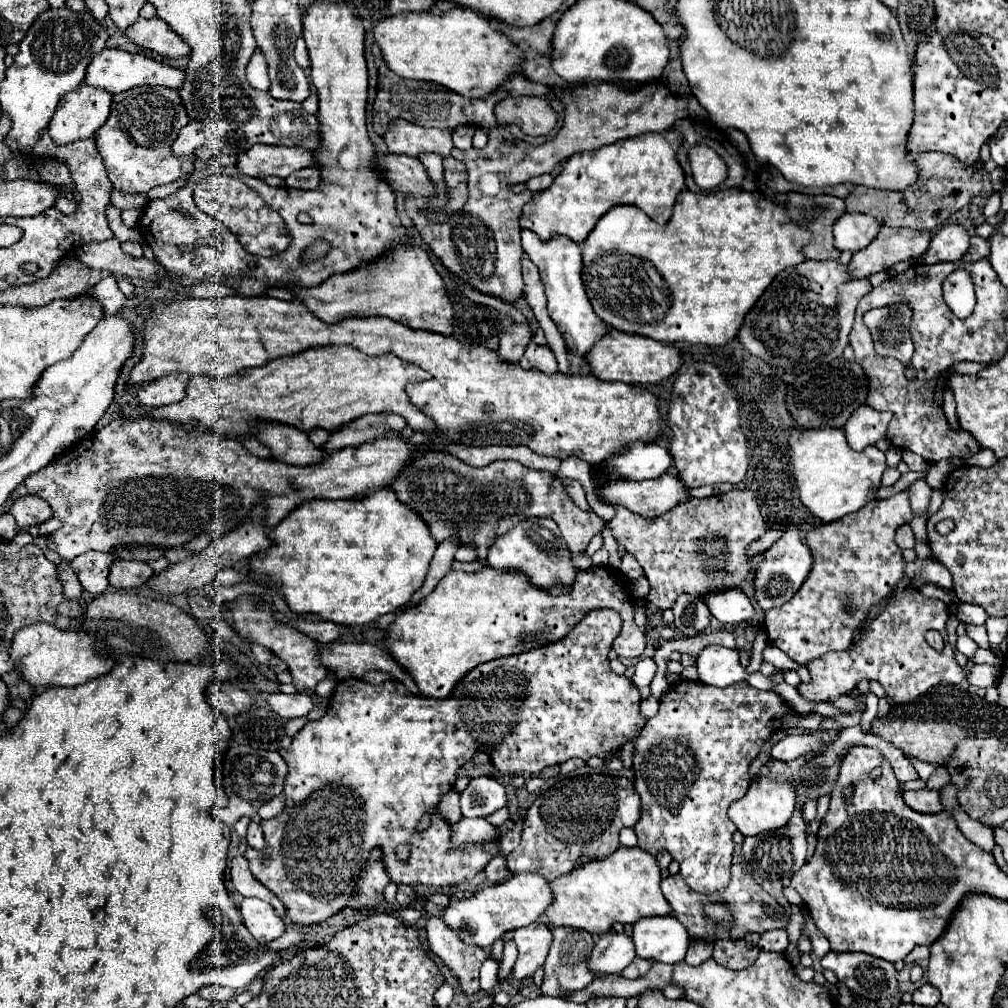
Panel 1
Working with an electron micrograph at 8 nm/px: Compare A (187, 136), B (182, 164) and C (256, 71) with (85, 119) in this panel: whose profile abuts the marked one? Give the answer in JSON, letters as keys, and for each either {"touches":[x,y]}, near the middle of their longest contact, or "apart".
{"A":"apart","B":{"touches":[108,115]},"C":"apart"}

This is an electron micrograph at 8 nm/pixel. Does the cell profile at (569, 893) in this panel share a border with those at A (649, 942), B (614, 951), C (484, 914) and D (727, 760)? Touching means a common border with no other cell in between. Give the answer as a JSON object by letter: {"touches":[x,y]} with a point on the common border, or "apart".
{"A":{"touches":[652,916]},"B":{"touches":[603,934]},"C":{"touches":[551,904]},"D":{"touches":[646,851]}}

